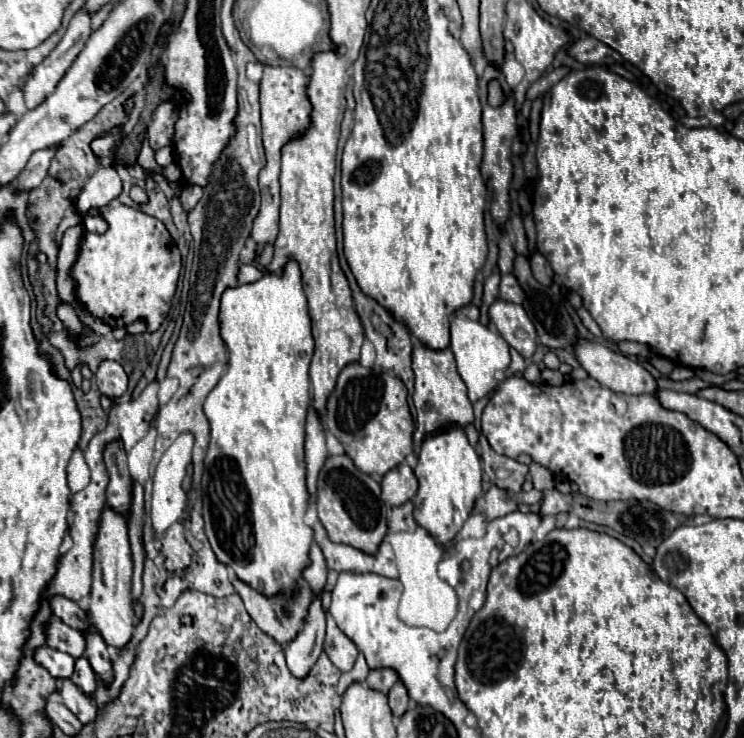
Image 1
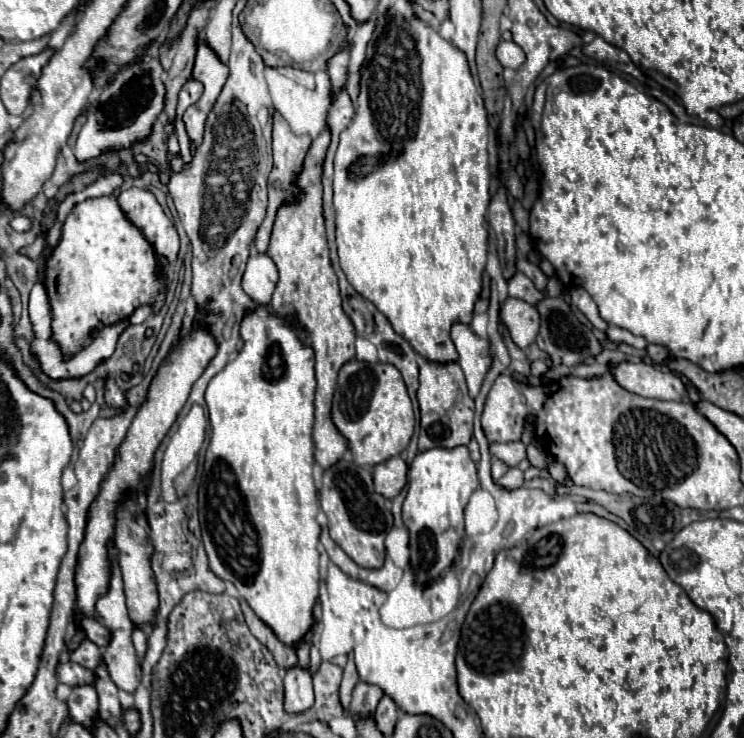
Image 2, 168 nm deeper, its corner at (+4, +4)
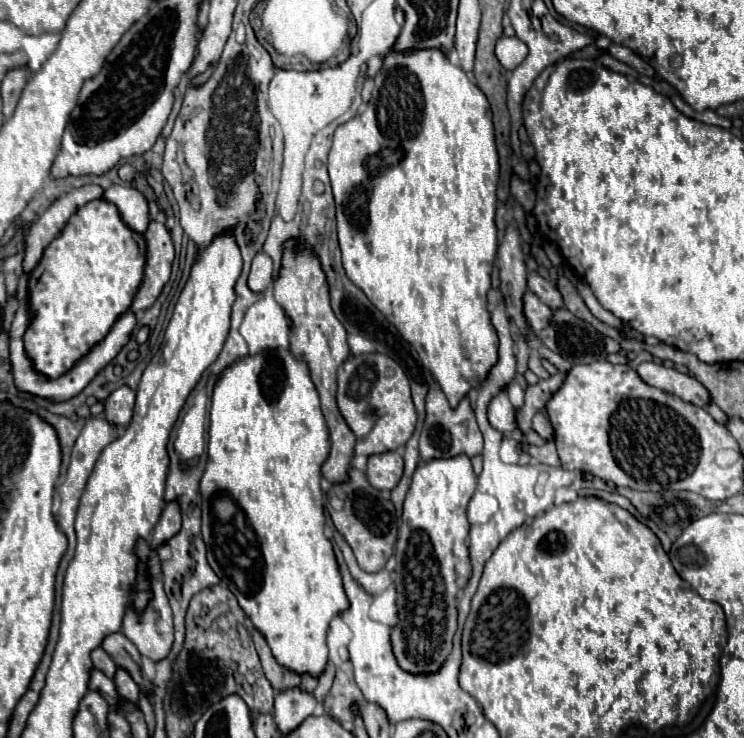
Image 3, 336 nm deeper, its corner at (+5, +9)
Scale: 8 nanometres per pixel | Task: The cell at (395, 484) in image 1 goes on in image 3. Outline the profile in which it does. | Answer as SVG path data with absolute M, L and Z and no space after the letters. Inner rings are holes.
M384 452L370 456L368 460L368 482L378 490L392 490L402 478L404 460L398 452Z

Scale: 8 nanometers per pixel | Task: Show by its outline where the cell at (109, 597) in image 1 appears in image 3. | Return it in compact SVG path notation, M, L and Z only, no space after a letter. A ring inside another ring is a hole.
M118 666L116 674L114 674L114 684L116 684L118 694L120 694L124 700L138 702L140 688L138 688L138 684L132 680L132 676L130 676L130 672L128 672L128 670L124 670L124 668L120 668L120 666Z

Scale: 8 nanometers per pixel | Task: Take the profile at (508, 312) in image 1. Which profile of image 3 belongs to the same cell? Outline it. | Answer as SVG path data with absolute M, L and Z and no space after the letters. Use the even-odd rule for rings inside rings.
M532 292L524 294L524 318L534 332L540 332L548 326L548 306L542 304Z

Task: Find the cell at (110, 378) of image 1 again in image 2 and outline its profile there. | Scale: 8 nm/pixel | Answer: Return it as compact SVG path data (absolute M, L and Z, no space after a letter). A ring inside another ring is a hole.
M107 379L107 385L105 385L105 401L109 407L115 407L119 411L125 411L127 409L127 397L123 395L123 391L115 385L113 379Z

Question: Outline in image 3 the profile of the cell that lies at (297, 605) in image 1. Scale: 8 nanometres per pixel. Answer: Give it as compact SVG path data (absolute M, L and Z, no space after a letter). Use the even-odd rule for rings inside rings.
M250 626L250 634L252 634L252 640L256 644L256 650L258 650L262 668L264 668L264 674L268 676L270 684L274 686L274 690L280 692L280 688L298 686L300 684L300 674L296 674L294 670L288 670L288 668L284 668L284 666L280 666L276 662L276 658L270 652L270 646L268 646L266 638L254 626Z

